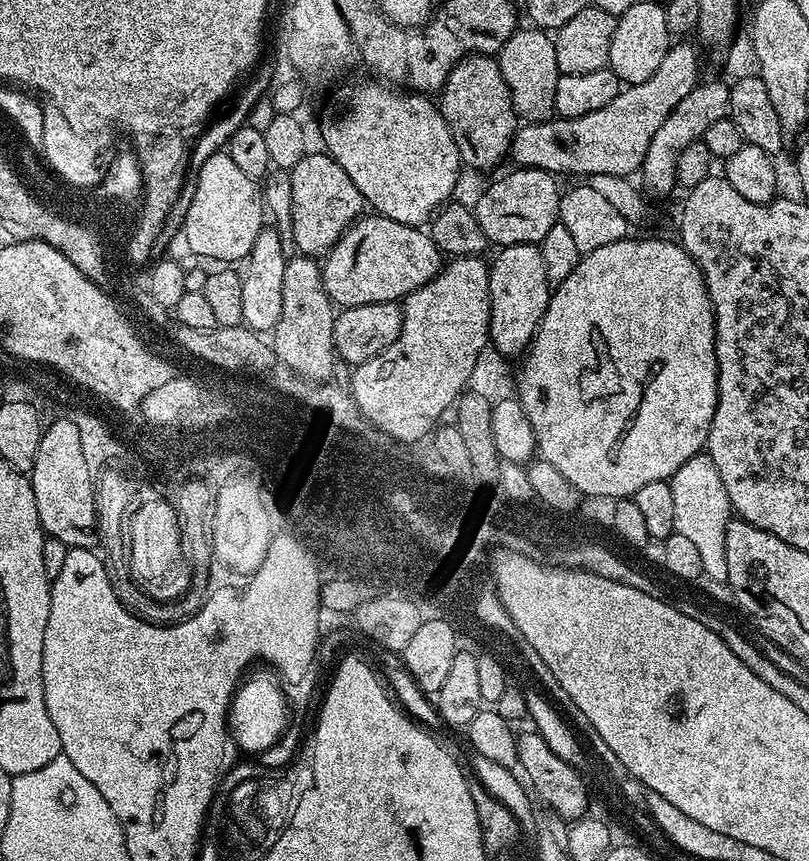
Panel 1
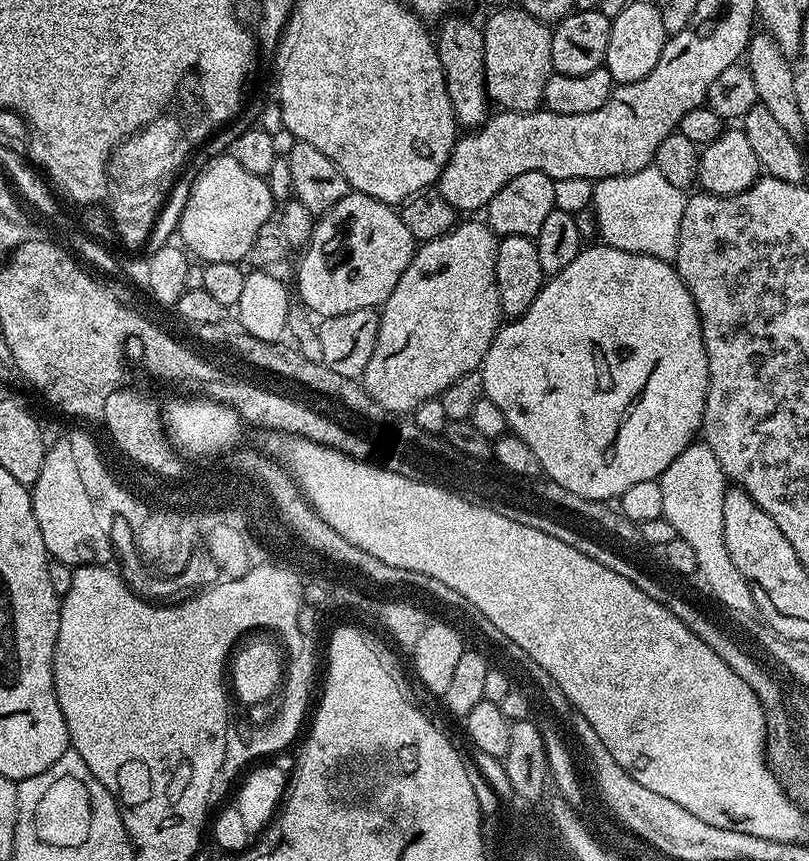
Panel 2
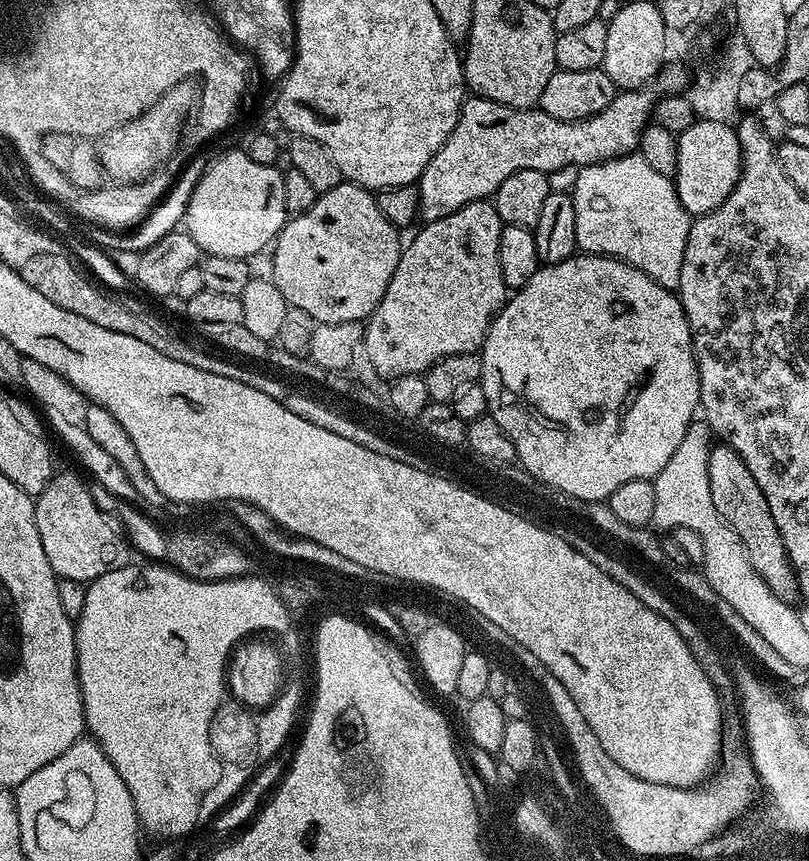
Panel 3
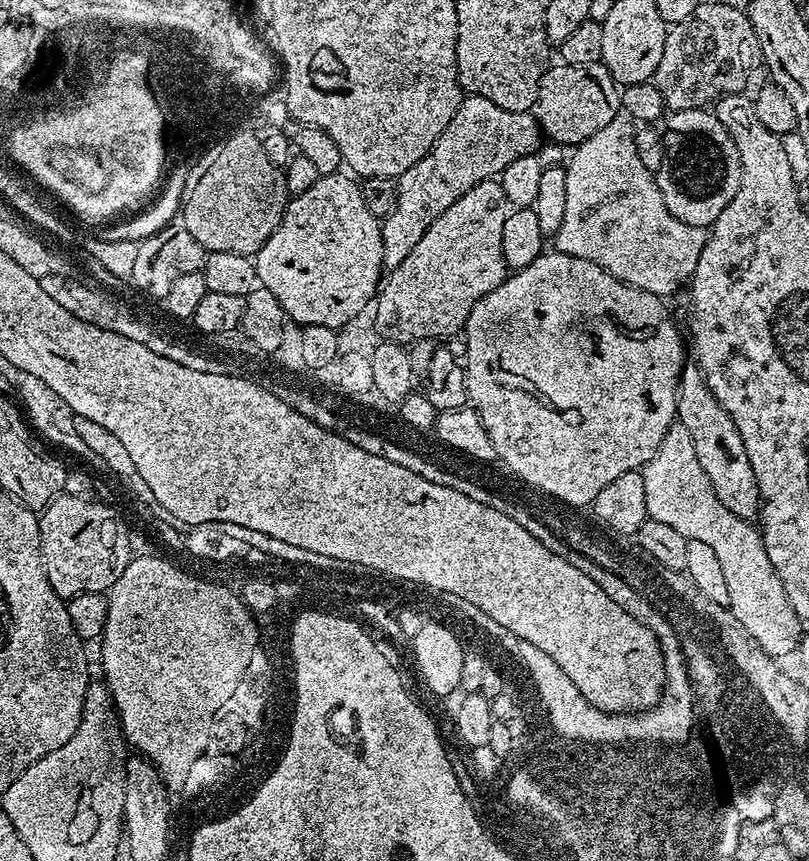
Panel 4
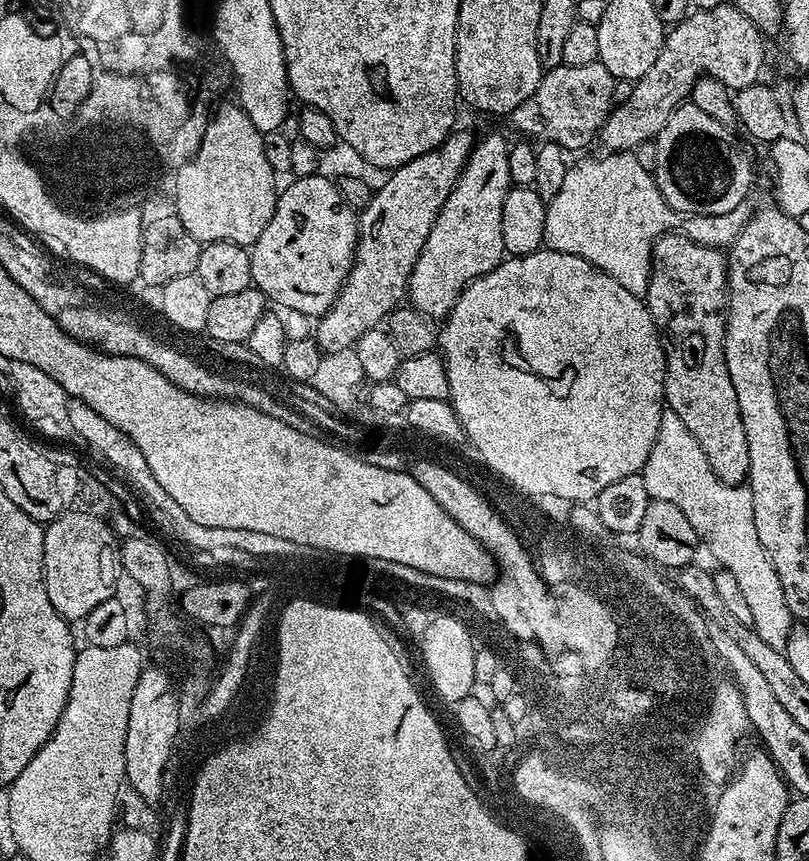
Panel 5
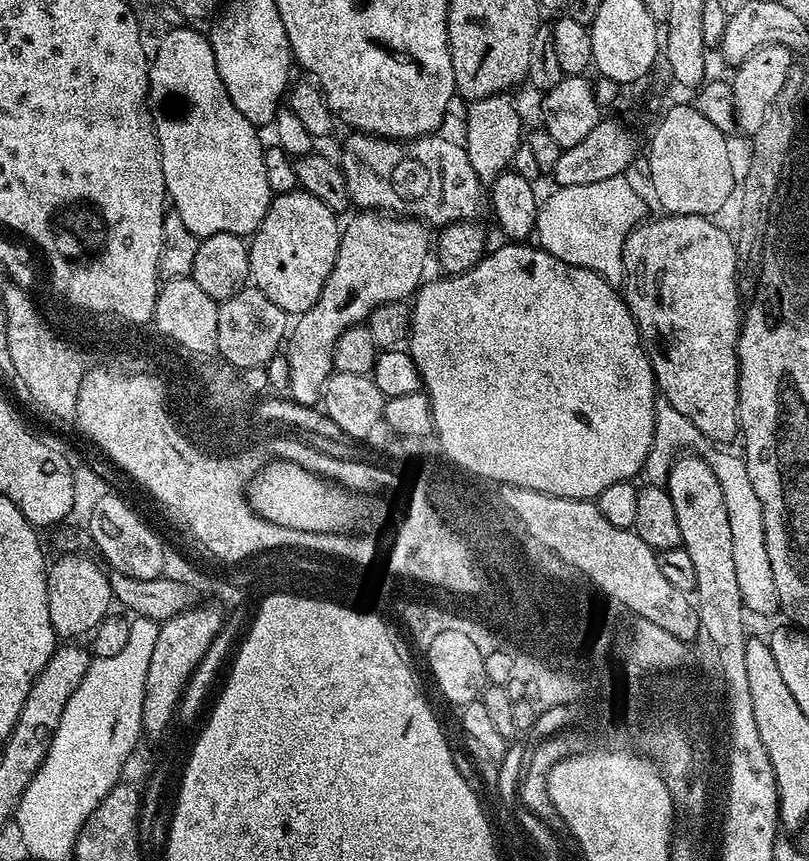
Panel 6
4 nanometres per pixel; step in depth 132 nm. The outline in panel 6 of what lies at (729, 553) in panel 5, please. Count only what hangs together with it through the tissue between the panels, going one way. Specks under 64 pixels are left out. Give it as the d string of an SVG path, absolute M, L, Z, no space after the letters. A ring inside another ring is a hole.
M660 398L656 402L654 414L654 438L652 448L642 469L647 483L660 486L668 479L668 472L678 450L691 450L700 456L714 470L714 478L718 478L718 485L725 496L726 510L729 514L730 531L734 546L734 565L737 571L738 588L741 591L741 602L749 613L757 612L758 615L771 617L780 612L780 599L778 586L774 586L774 570L770 570L770 554L766 554L766 534L762 522L762 502L758 502L758 494L754 494L754 486L750 486L750 474L743 455L732 452L723 452L723 447L717 446L707 436L685 418L678 414L670 402Z

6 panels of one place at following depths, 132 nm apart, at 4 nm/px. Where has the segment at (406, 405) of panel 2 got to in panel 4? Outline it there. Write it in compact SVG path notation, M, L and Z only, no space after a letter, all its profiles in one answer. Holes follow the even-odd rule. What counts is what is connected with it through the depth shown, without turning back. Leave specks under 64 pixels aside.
M493 178L478 182L474 190L466 190L446 214L438 214L426 234L422 234L418 246L414 246L414 250L410 250L410 254L406 254L406 258L402 258L383 281L382 291L374 301L379 335L385 341L408 346L415 341L435 341L438 336L459 333L470 318L470 310L474 310L479 300L509 275L510 269L502 258L502 226L509 211L506 190L502 190L499 179Z

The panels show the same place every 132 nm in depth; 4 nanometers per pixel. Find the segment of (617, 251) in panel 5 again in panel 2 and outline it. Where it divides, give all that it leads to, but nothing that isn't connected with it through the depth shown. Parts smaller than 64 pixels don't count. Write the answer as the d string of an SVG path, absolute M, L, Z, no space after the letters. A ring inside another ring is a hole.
M653 166L638 170L634 174L622 174L595 181L590 212L595 219L595 231L600 234L599 239L608 247L672 262L678 254L678 230L682 226L685 199L685 189L672 185L662 175L662 170Z

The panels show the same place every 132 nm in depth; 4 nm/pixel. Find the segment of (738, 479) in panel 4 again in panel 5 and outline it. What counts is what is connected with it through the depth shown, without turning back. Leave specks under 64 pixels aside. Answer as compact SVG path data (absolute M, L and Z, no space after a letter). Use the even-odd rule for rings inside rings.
M677 231L668 232L662 238L658 238L652 247L652 273L648 283L646 303L652 320L656 324L656 329L660 332L660 342L664 346L664 398L667 407L674 414L678 414L678 418L682 418L682 426L686 426L686 430L690 430L690 434L694 434L698 446L702 446L702 454L706 454L706 462L710 466L710 470L714 470L714 474L718 474L718 478L722 482L743 485L748 479L748 471L750 470L750 450L746 446L746 430L742 426L738 394L734 394L734 382L730 382L730 370L726 366L726 354L724 353L724 322L728 303L728 262L725 253L719 248L702 246Z

